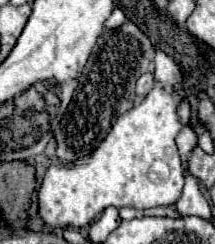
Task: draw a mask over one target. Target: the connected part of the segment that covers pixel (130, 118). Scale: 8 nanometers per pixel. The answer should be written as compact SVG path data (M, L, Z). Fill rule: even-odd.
M157 51L155 55L155 87L149 91L149 95L123 113L117 123L111 127L111 131L105 135L101 145L93 149L93 153L87 153L85 157L79 157L73 163L65 165L51 165L43 177L41 189L39 189L39 215L47 227L83 227L93 223L109 205L115 207L135 207L135 209L149 209L159 205L173 205L179 201L185 177L181 167L181 157L175 145L177 133L183 129L183 123L179 121L177 109L179 103L185 99L185 91L175 91L175 85L183 85L183 67L169 57L165 51Z

